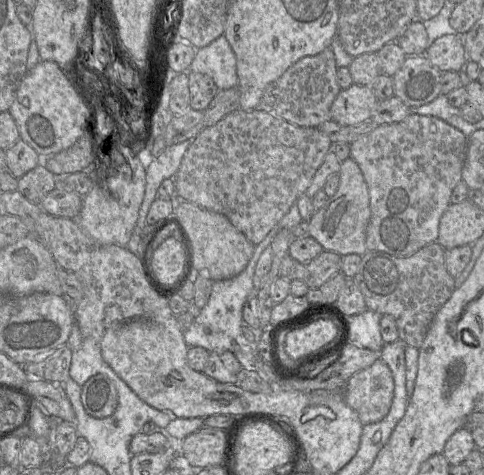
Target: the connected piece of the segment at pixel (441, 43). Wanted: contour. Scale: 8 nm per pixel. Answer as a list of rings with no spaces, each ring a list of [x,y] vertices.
[[[445,34],[433,41],[425,52],[432,65],[443,71],[463,71],[468,61],[462,35]]]

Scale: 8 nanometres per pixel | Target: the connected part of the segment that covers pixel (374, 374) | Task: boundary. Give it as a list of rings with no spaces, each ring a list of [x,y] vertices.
[[[381,359],[353,375],[345,386],[344,400],[357,413],[363,425],[385,418],[393,397],[393,375]]]

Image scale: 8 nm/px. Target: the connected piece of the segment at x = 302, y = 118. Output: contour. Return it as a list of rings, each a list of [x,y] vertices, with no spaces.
[[[331,47],[314,56],[306,56],[267,86],[257,109],[278,116],[294,125],[316,128],[331,120],[331,106],[341,91],[337,82],[337,69]]]

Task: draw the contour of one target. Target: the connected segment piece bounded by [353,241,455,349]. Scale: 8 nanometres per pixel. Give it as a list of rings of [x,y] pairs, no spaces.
[[[437,241],[406,257],[381,251],[367,251],[353,277],[367,309],[393,317],[399,339],[406,346],[417,349],[422,346],[435,315],[455,290],[455,278],[446,269],[445,253],[446,250]]]

